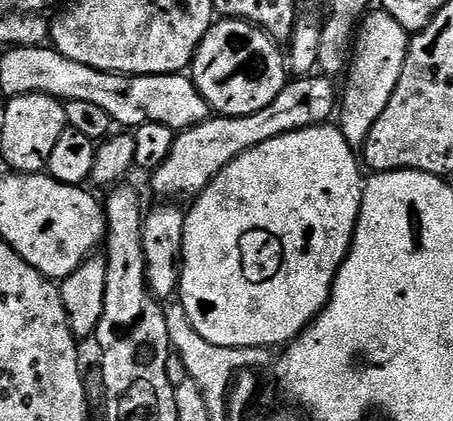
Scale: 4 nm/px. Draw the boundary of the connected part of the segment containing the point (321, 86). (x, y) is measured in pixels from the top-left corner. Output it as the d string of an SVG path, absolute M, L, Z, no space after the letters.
M313 74L311 76L301 76L288 82L280 94L274 98L265 109L258 110L246 117L209 118L203 124L194 128L185 128L175 137L173 148L169 156L155 171L151 173L152 188L161 196L164 202L176 202L179 196L195 198L200 195L200 191L225 168L230 161L238 158L243 152L249 152L251 148L256 148L262 142L270 142L270 138L278 138L282 134L297 132L303 128L312 128L316 124L327 124L333 119L338 108L338 88L331 79L323 74Z

